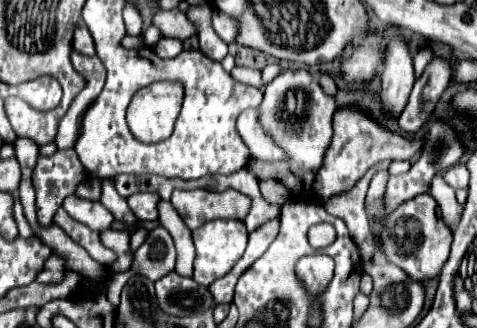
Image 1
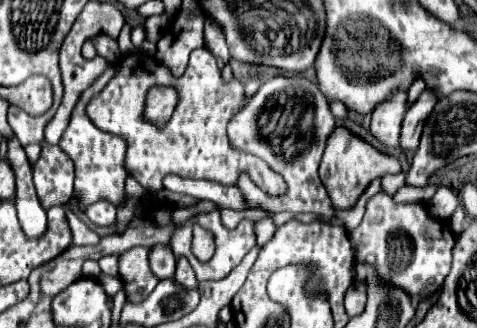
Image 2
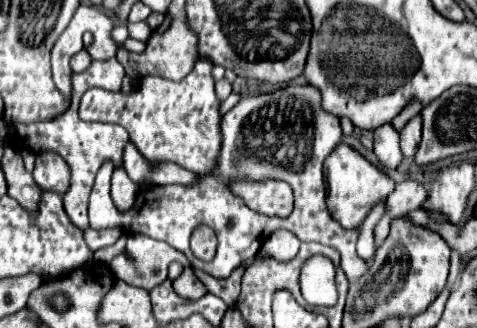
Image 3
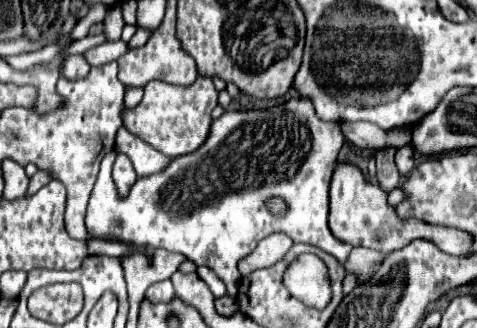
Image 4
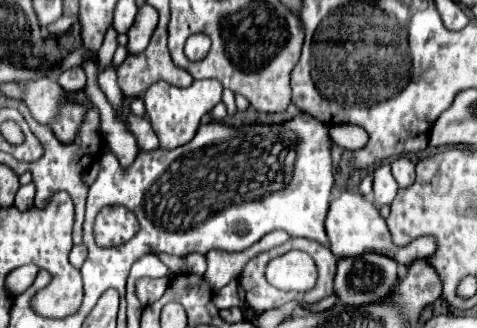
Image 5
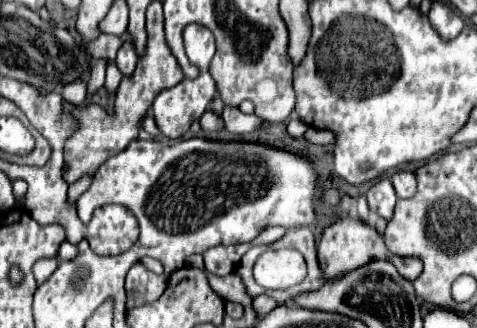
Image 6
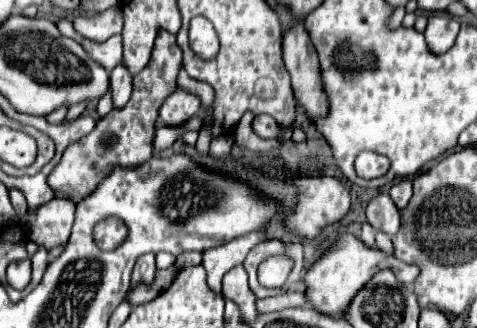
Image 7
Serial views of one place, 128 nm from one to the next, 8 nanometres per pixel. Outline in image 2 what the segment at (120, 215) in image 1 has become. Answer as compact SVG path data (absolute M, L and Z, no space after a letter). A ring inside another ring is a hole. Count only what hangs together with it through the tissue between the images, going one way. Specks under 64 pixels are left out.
M118 60L108 62L108 68L104 70L104 74L100 74L100 80L96 80L96 84L92 84L92 88L84 90L80 94L80 100L76 102L76 108L72 110L72 120L68 124L68 128L64 130L64 136L60 138L60 148L74 160L76 166L76 180L74 180L74 200L78 202L78 210L84 212L88 204L106 198L112 204L120 204L124 198L124 182L128 178L128 172L124 168L124 152L126 152L126 144L124 140L120 140L120 136L112 136L106 132L100 132L90 118L84 112L84 106L88 104L88 100L98 94L104 84L108 84L108 80L112 80L112 76L116 74L116 64Z

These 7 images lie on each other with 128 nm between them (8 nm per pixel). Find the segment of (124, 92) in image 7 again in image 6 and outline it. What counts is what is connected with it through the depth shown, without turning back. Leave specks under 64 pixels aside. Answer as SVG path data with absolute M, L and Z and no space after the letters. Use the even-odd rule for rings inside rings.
M124 42L122 48L118 50L118 56L116 56L116 66L118 66L118 70L122 72L122 76L128 78L128 76L134 72L136 62L138 62L138 56L136 56L132 44L130 44L130 42Z

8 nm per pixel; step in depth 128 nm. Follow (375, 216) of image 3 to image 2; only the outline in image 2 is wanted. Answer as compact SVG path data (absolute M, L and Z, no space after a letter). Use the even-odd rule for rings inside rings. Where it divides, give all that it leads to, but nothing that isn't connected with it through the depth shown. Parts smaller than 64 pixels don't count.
M396 174L396 176L384 176L382 178L382 190L386 190L390 196L400 188L400 184L404 184L404 174Z

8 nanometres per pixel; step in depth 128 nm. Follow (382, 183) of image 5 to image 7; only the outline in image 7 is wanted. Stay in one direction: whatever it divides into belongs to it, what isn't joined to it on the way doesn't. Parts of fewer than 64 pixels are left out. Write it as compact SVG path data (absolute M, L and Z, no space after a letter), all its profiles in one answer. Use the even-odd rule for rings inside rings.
M384 192L378 194L366 208L366 220L372 228L388 234L388 236L396 236L396 232L400 230L400 212L396 208L396 204L392 202L392 198Z

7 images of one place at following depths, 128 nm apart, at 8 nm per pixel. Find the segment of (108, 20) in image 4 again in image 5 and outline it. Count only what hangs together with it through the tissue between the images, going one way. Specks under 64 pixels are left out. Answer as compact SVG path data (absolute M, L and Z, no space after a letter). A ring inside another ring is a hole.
M108 28L106 38L104 38L104 44L102 44L100 52L98 52L98 70L100 70L100 72L108 68L108 64L110 64L110 60L112 60L114 52L116 52L116 48L118 48L116 36L118 36L118 34L114 32L114 28Z

